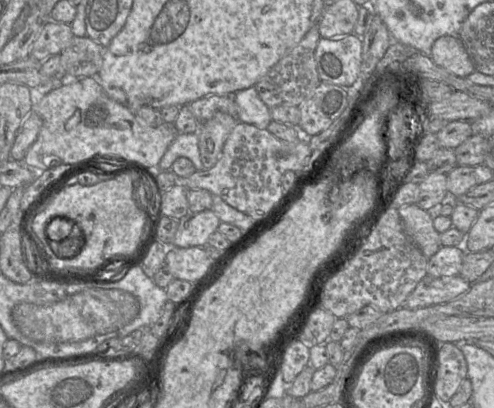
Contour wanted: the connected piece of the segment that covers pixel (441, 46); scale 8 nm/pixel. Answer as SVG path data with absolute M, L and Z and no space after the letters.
M441 36L431 48L431 59L448 72L466 78L475 71L474 64L458 36Z

